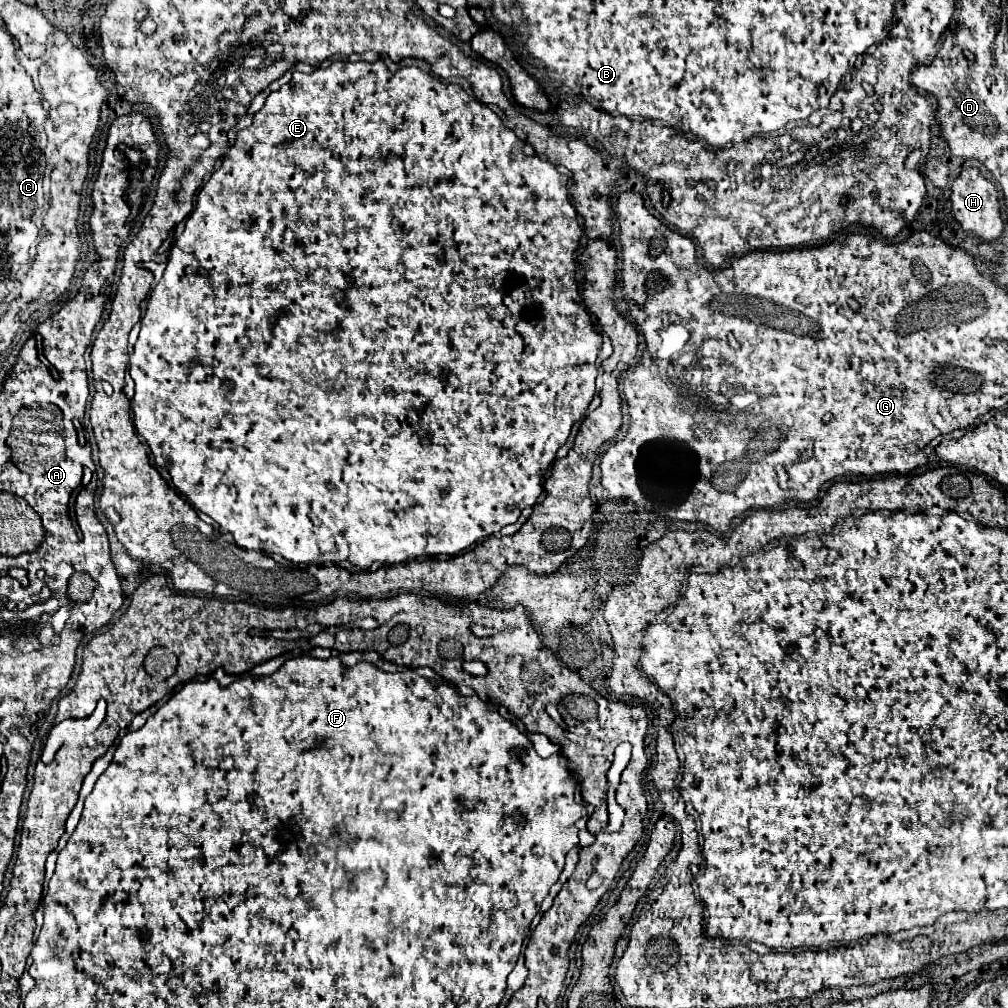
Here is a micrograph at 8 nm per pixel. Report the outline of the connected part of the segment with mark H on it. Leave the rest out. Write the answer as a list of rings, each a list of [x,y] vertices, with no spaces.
[[[964,169],[952,183],[952,213],[960,221],[962,229],[974,233],[982,241],[994,241],[1003,232],[1004,222],[1001,219],[1001,206],[998,192],[993,183],[990,183],[978,169]]]

